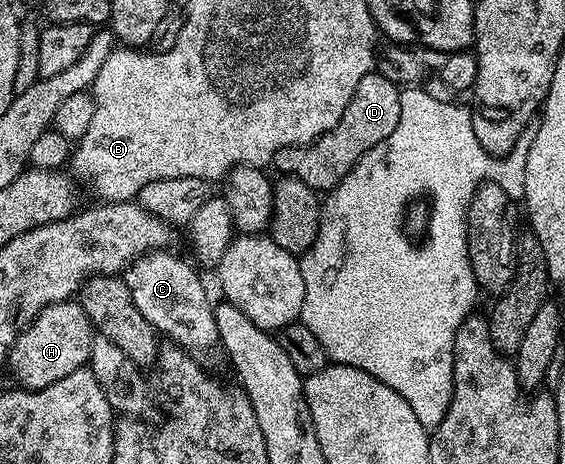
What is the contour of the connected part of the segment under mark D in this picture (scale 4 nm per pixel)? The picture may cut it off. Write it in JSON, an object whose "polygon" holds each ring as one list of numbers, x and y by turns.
{"polygon":[[377,72,366,74,357,84,357,92,353,92,353,100,349,100,349,108,337,120,337,124,329,132,325,132,315,142,308,146,286,146,275,153,273,166,276,166,283,176,294,176,307,185,310,190,326,192,332,190,340,180,393,128,397,128,397,120,401,116,401,100,399,99,400,87,385,80]]}

